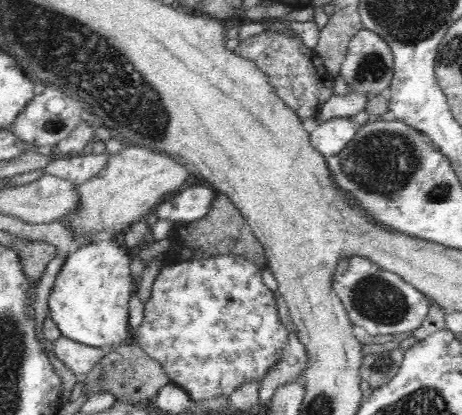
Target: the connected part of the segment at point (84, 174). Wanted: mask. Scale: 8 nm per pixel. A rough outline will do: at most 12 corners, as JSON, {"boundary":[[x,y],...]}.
{"boundary":[[109,155],[53,160],[41,170],[82,184],[107,167]]}

